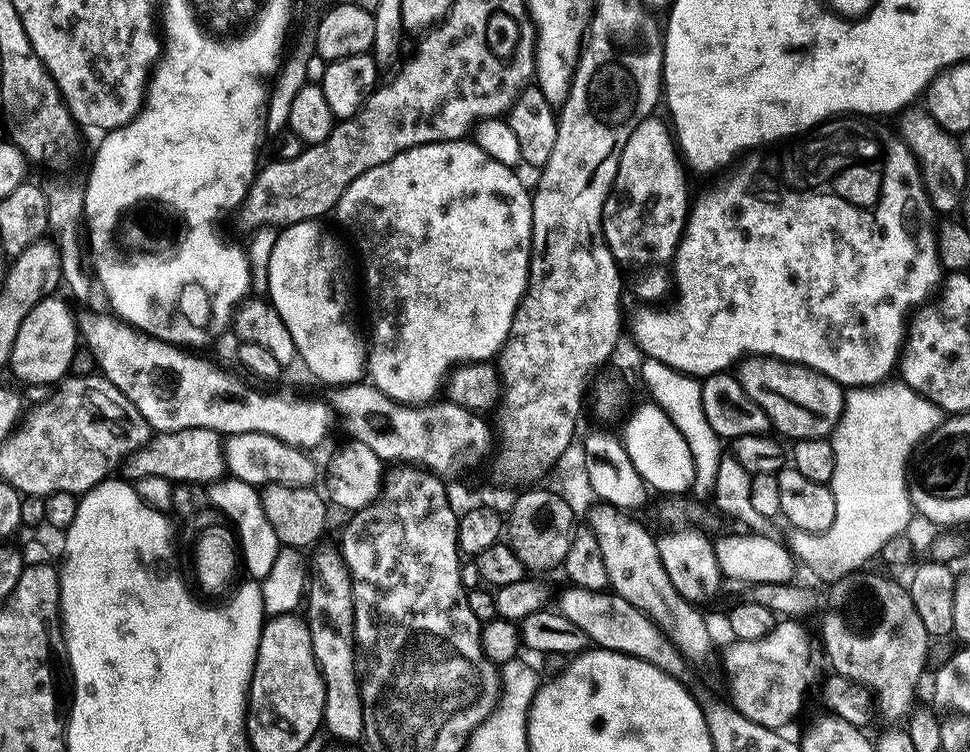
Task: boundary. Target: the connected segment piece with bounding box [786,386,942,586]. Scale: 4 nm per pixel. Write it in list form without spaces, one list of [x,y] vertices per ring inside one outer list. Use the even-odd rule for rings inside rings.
[[[869,386],[851,389],[845,395],[838,430],[830,437],[836,459],[830,485],[834,494],[834,522],[830,530],[792,530],[786,538],[796,560],[829,586],[859,573],[871,556],[879,557],[882,546],[894,534],[909,531],[908,523],[914,517],[914,505],[908,495],[910,461],[942,422],[940,407],[910,387],[900,386],[893,394],[896,404],[890,397],[880,396],[880,391],[879,387]],[[852,416],[856,416],[856,428],[852,428]]]

